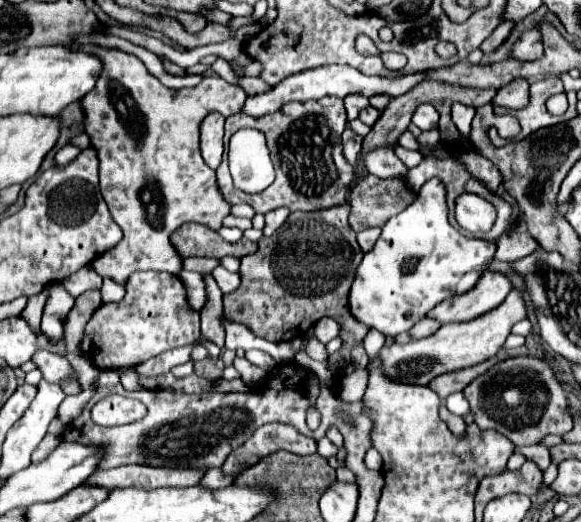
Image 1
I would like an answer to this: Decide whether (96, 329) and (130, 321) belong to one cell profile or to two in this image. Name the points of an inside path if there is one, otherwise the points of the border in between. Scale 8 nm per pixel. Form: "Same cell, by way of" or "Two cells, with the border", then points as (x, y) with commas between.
Same cell, by way of (112, 325)

